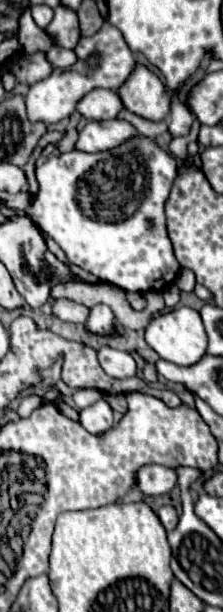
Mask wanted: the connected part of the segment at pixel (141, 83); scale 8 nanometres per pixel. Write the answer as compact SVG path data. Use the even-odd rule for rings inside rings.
M143 64L133 68L121 90L115 90L123 106L147 120L163 120L169 114L169 94L163 82Z

